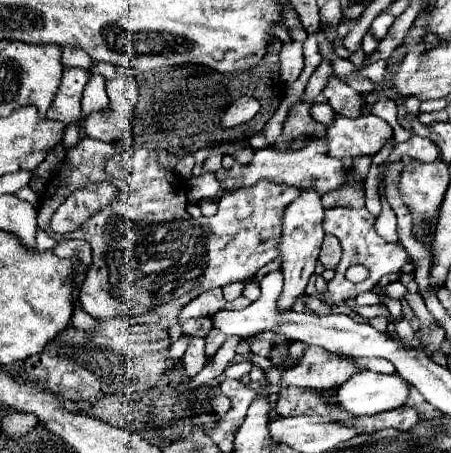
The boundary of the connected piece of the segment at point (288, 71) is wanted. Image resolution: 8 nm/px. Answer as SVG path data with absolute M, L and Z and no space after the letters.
M297 41L283 43L283 49L281 49L281 79L285 83L293 83L301 75L303 67L305 67L305 59L303 59L301 43L297 43Z

